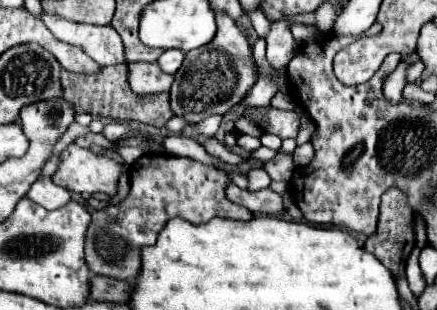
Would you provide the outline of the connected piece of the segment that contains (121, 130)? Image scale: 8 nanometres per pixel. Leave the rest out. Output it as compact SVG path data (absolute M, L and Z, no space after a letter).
M106 123L104 125L104 131L102 135L108 139L108 141L122 141L126 135L130 135L130 129L126 123Z

